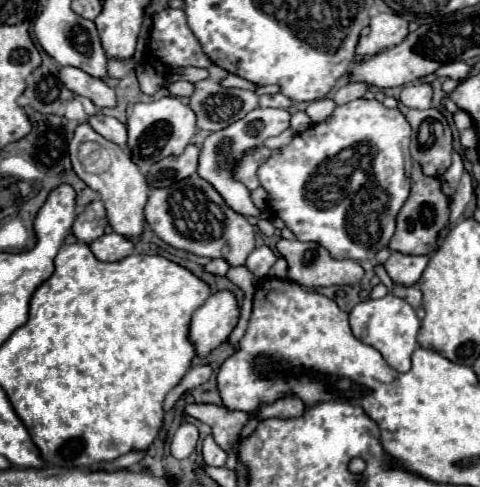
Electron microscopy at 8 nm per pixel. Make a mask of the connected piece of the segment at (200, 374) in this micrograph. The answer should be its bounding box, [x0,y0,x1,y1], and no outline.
[164,365,212,411]

